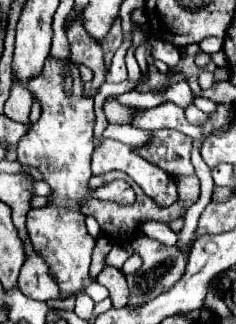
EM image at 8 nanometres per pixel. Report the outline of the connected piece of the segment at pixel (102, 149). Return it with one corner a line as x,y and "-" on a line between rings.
104,139
102,145
98,149
94,149
94,153
92,153
92,173
104,175
108,171
124,171
126,175
130,175
142,187
142,191
148,197
152,197
160,207
170,207
172,203
178,201
176,181
170,175
166,175
166,171
162,171
160,167
154,167
150,161
146,161
142,155
138,155
132,147
128,147
120,141
114,141
114,139

